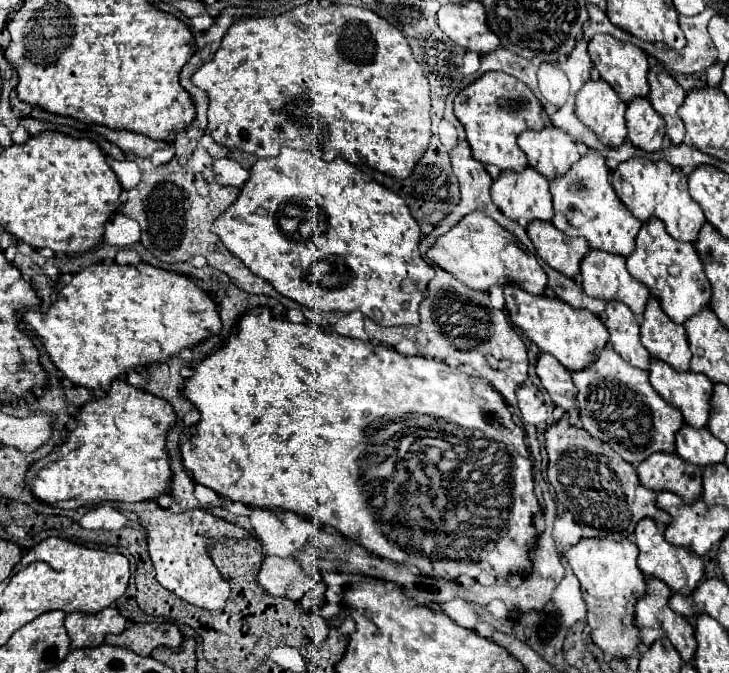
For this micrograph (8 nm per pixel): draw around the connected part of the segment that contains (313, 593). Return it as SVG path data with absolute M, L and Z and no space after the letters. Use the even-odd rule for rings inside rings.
M320 580L320 582L316 582L316 586L312 590L308 590L304 594L304 598L300 600L300 606L304 610L318 610L318 608L322 608L326 604L324 594L326 594L326 584Z

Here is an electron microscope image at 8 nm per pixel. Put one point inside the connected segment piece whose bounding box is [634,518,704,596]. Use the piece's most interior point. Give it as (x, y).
(680, 570)

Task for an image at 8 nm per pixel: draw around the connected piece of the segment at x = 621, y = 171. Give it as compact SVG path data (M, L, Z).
M632 158L622 162L612 172L612 186L616 196L622 200L624 206L640 220L648 222L650 218L658 218L664 222L666 232L680 242L694 242L700 228L706 224L702 208L690 198L688 182L680 169L670 166L668 162L650 162L644 158Z

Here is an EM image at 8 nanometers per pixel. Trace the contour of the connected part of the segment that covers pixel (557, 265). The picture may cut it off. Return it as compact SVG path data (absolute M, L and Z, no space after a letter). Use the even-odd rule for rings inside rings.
M550 222L528 224L528 236L538 256L568 278L576 278L582 258L590 252L584 238L564 238L564 234Z

